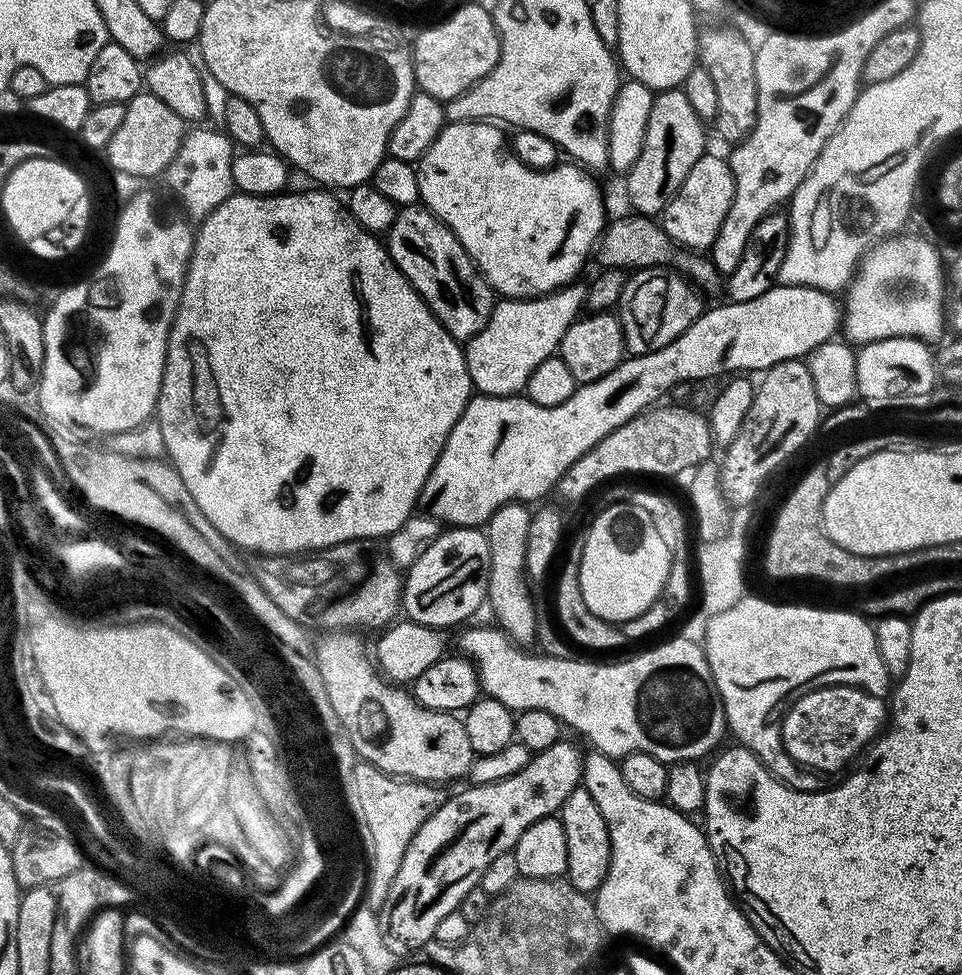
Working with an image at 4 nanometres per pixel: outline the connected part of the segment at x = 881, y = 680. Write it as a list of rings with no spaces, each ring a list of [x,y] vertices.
[[[745,595],[734,606],[730,606],[730,610],[722,610],[717,616],[708,617],[708,625],[706,626],[706,634],[702,641],[704,656],[708,659],[708,665],[712,671],[712,677],[716,683],[716,689],[720,695],[720,701],[724,707],[724,719],[726,728],[729,733],[732,732],[737,736],[739,743],[743,747],[750,749],[754,755],[760,759],[772,771],[773,776],[777,776],[783,784],[788,784],[792,788],[797,788],[800,792],[819,792],[825,788],[831,788],[834,784],[834,778],[841,775],[841,768],[818,768],[814,764],[798,764],[796,768],[792,766],[794,758],[788,758],[784,748],[782,748],[782,736],[780,732],[784,732],[784,718],[792,716],[792,712],[796,710],[796,706],[800,704],[802,696],[806,696],[808,692],[824,692],[830,690],[834,694],[839,694],[841,690],[855,690],[856,694],[864,694],[866,698],[882,698],[888,700],[890,696],[890,677],[886,666],[882,662],[882,654],[878,654],[878,642],[876,641],[876,629],[863,615],[855,616],[852,612],[839,612],[836,608],[807,608],[804,604],[775,604],[772,600],[763,600],[760,596]]]

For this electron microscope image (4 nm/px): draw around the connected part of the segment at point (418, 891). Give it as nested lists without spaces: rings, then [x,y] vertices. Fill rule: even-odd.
[[[561,738],[557,744],[550,746],[550,750],[535,753],[528,764],[518,770],[518,774],[493,784],[472,784],[457,796],[449,795],[444,805],[419,827],[418,834],[411,840],[403,855],[402,865],[394,876],[394,882],[388,888],[387,898],[379,907],[379,922],[388,948],[399,956],[423,949],[435,937],[442,918],[457,911],[462,898],[466,898],[470,890],[479,888],[482,874],[486,874],[486,866],[490,866],[493,856],[513,851],[524,831],[542,818],[556,816],[562,802],[570,798],[575,788],[581,787],[584,758],[585,753],[580,752],[578,745],[571,744],[568,738]]]

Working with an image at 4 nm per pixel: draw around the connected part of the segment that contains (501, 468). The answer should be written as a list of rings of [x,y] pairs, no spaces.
[[[780,284],[750,302],[723,303],[717,308],[709,307],[701,312],[681,336],[670,342],[670,346],[662,346],[662,350],[641,356],[629,355],[604,377],[581,383],[574,394],[562,402],[562,406],[543,408],[524,394],[473,395],[462,410],[454,430],[450,430],[446,446],[438,462],[434,462],[434,470],[430,470],[430,478],[426,478],[426,486],[422,486],[419,507],[444,526],[480,528],[487,525],[488,519],[502,506],[513,502],[533,502],[542,499],[547,492],[551,493],[562,474],[566,474],[566,470],[570,470],[570,466],[574,466],[582,454],[606,438],[606,434],[618,430],[618,426],[653,407],[659,401],[656,400],[659,396],[667,397],[676,382],[702,382],[712,380],[715,376],[752,374],[748,373],[752,371],[763,373],[778,362],[807,357],[822,342],[833,339],[842,324],[842,308],[837,297],[820,288]]]

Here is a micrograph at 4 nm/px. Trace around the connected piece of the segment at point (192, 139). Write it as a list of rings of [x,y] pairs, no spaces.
[[[196,126],[187,131],[180,147],[181,155],[177,156],[168,167],[166,180],[182,200],[180,202],[187,217],[194,222],[202,222],[230,195],[235,186],[232,178],[232,164],[236,155],[236,146],[227,133],[219,129],[210,130]]]

